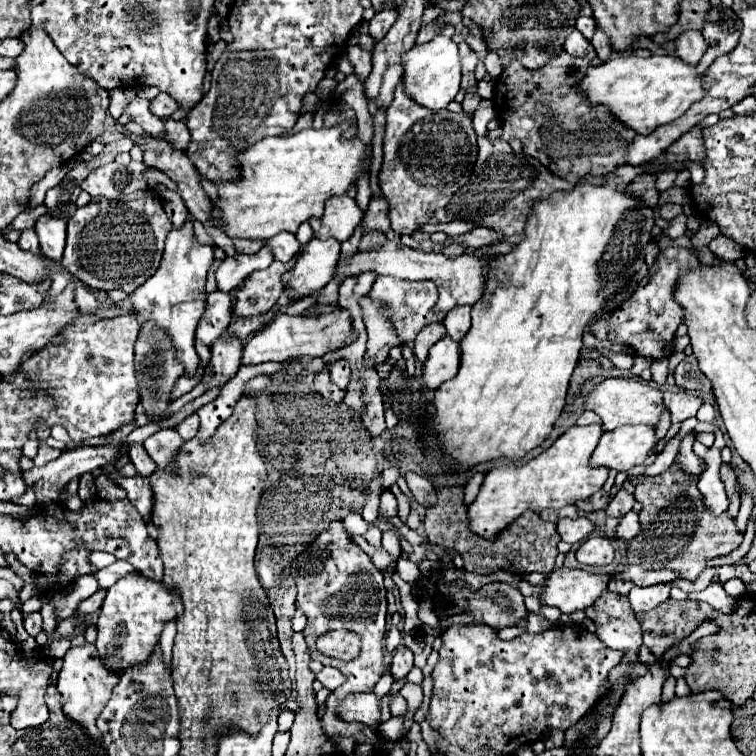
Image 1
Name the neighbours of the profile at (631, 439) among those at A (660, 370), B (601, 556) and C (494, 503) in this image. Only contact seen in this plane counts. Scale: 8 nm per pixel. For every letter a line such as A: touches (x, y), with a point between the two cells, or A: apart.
A: apart
B: apart
C: touches (593, 451)

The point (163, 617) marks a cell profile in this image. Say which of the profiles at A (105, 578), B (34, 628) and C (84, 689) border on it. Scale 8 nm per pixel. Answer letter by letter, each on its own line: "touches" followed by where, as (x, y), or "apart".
A: touches (121, 578)
B: apart
C: touches (102, 661)

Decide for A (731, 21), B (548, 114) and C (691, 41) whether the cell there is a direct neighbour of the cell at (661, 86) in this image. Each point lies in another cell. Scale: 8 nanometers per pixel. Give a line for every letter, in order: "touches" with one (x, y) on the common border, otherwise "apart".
A: touches (696, 72)
B: touches (601, 104)
C: touches (685, 61)

